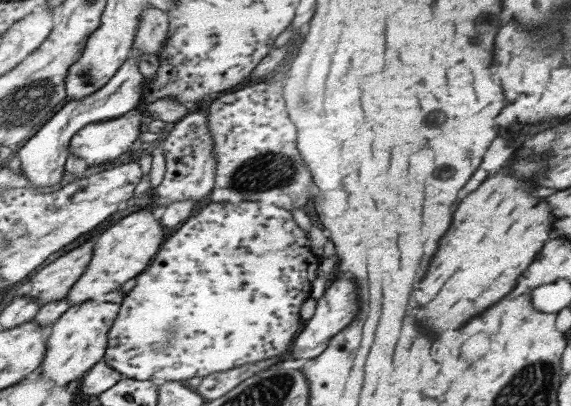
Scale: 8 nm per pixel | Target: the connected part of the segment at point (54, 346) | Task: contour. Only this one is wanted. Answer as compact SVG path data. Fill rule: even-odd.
M119 287L95 299L87 300L83 304L69 306L69 309L51 325L48 334L48 353L40 367L45 377L57 381L59 385L65 385L69 381L79 379L101 357L104 357L107 332L120 308L121 299L123 299L123 294Z

